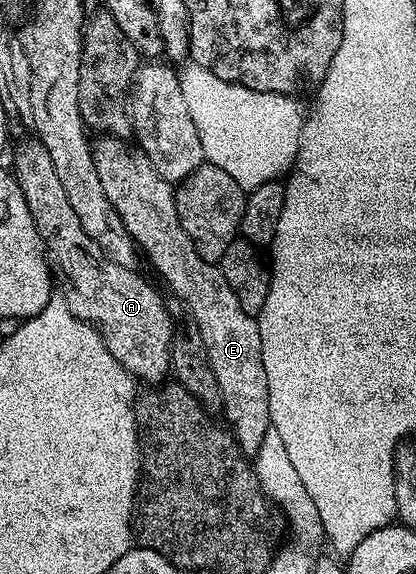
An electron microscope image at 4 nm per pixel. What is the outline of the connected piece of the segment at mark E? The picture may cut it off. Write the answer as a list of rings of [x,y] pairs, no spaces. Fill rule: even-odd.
[[[104,136],[104,137],[108,137],[108,138],[100,138],[98,140],[95,139],[94,149],[92,152],[92,159],[94,160],[94,168],[98,168],[98,180],[102,180],[102,192],[106,192],[106,200],[110,200],[110,204],[118,212],[118,216],[122,220],[122,224],[126,224],[126,232],[128,233],[129,236],[132,237],[132,241],[135,242],[137,247],[139,247],[139,249],[142,251],[143,257],[147,259],[147,261],[148,258],[150,261],[152,261],[152,266],[154,269],[157,270],[158,273],[160,273],[161,280],[164,281],[165,284],[168,285],[169,288],[172,289],[173,292],[176,293],[177,296],[180,297],[182,301],[184,301],[184,306],[186,309],[188,309],[185,311],[187,311],[187,313],[191,316],[191,318],[195,320],[195,322],[198,324],[198,332],[202,332],[202,340],[206,344],[206,352],[210,356],[210,368],[214,368],[214,376],[218,376],[218,388],[222,392],[222,404],[224,405],[222,411],[222,418],[224,417],[225,419],[223,418],[223,421],[226,423],[228,429],[231,430],[232,435],[236,437],[236,443],[238,444],[238,448],[242,453],[249,456],[259,455],[260,449],[262,448],[262,440],[266,440],[266,432],[272,429],[272,421],[270,420],[270,388],[266,384],[266,368],[262,364],[262,336],[260,335],[260,323],[259,321],[257,321],[255,317],[253,317],[253,315],[247,314],[246,312],[242,312],[242,304],[238,304],[238,296],[234,296],[234,288],[230,288],[230,284],[226,284],[226,276],[222,276],[222,272],[220,271],[219,265],[217,265],[217,263],[214,262],[207,262],[206,260],[202,260],[202,256],[198,256],[198,248],[194,248],[194,240],[190,240],[190,236],[186,236],[186,228],[182,228],[182,220],[178,220],[178,208],[176,207],[176,192],[173,183],[166,181],[165,178],[163,178],[162,176],[158,176],[158,172],[154,167],[152,167],[152,162],[150,161],[150,159],[148,159],[148,157],[144,155],[143,152],[141,152],[139,149],[133,148],[133,150],[127,150],[127,148],[124,147],[123,144],[119,142],[118,139],[116,139],[119,137],[116,136]]]

